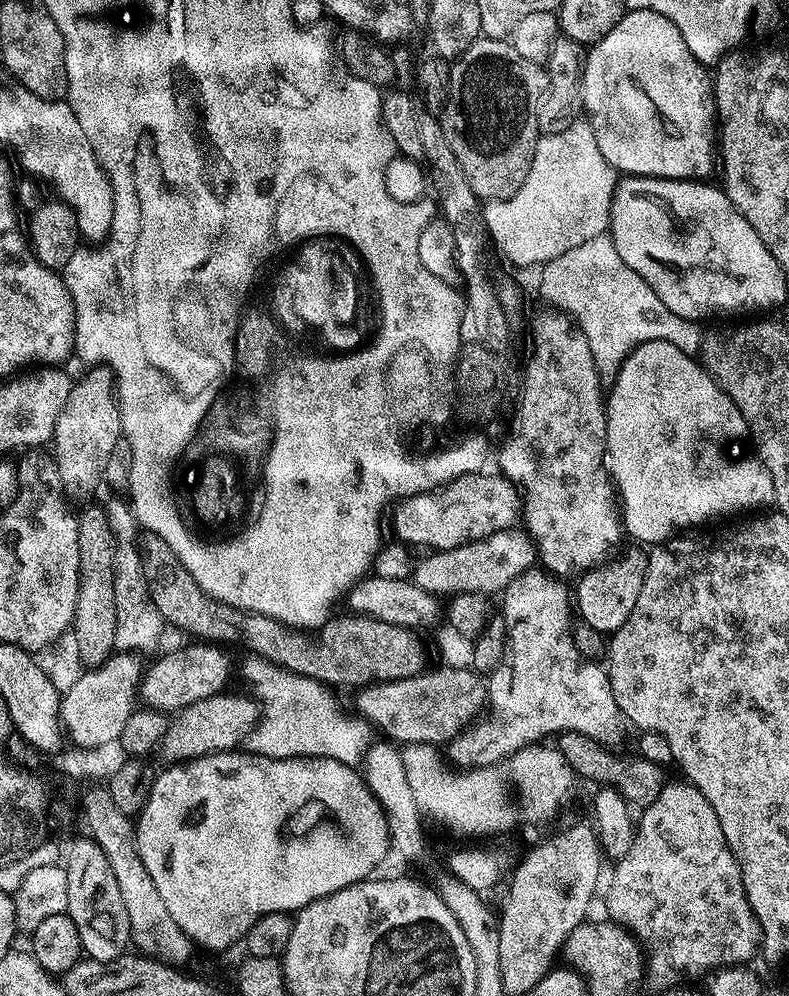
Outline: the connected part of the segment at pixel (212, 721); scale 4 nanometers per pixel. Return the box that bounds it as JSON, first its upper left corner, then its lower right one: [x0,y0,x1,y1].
[158,690,262,765]

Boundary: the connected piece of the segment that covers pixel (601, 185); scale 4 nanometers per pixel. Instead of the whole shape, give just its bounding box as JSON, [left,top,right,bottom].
[483,118,618,268]

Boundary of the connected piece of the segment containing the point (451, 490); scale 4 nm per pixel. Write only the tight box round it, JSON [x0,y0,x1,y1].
[392,471,522,550]

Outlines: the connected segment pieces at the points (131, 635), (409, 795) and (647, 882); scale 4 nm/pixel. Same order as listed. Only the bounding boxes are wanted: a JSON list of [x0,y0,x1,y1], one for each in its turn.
[[106,495,166,654],[362,742,424,860],[596,782,760,980]]

